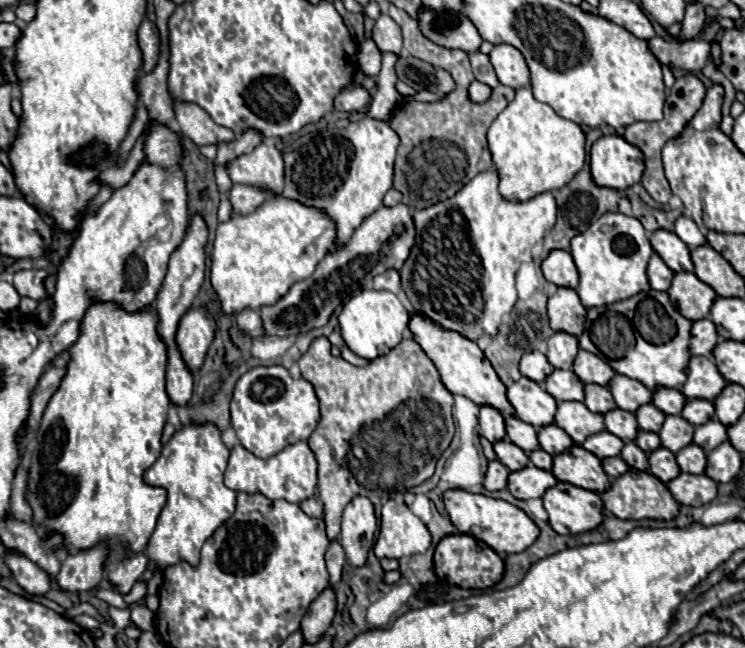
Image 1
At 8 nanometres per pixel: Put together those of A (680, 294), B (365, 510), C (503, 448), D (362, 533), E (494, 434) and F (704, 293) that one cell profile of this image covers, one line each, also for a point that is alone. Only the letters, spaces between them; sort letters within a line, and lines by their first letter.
A F
B D
C
E

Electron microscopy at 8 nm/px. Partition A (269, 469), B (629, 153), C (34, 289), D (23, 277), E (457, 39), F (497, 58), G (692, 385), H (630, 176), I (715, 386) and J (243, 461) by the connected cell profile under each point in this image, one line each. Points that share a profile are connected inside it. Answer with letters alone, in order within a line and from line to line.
A J
B H
C D
E
F
G I

